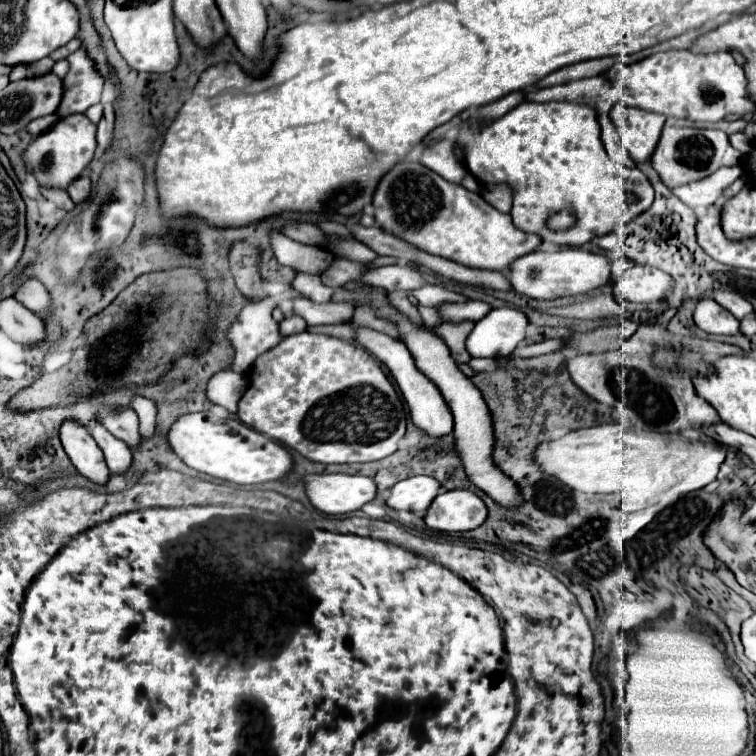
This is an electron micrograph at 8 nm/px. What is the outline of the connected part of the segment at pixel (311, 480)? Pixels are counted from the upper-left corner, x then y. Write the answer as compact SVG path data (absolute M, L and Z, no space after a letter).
M312 473L302 477L310 503L326 515L358 511L376 497L376 483L370 477L346 473Z

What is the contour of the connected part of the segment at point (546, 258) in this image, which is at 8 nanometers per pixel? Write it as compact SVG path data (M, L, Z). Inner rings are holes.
M560 249L560 251L534 251L524 257L518 257L510 271L508 281L516 293L522 293L532 299L558 299L558 297L570 297L568 291L580 291L574 295L588 293L604 283L610 283L612 277L612 263L596 253L588 253L582 249ZM534 293L566 293L566 295L534 295Z

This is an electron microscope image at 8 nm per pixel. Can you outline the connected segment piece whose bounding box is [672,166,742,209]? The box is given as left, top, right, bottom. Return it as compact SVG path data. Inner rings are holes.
M739 166L720 167L716 173L696 183L686 183L686 185L672 189L672 193L692 209L710 207L722 199L724 189L728 189L741 173L742 169Z

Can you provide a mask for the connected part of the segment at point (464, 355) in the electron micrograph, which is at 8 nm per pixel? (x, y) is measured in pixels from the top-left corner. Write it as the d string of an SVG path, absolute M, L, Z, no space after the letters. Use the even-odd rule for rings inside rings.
M464 321L464 323L458 323L458 325L446 325L446 323L440 323L440 325L434 325L434 333L446 343L446 347L450 349L450 355L456 363L468 363L470 361L470 355L464 347L464 341L468 337L468 333L472 331L474 323L470 321Z

